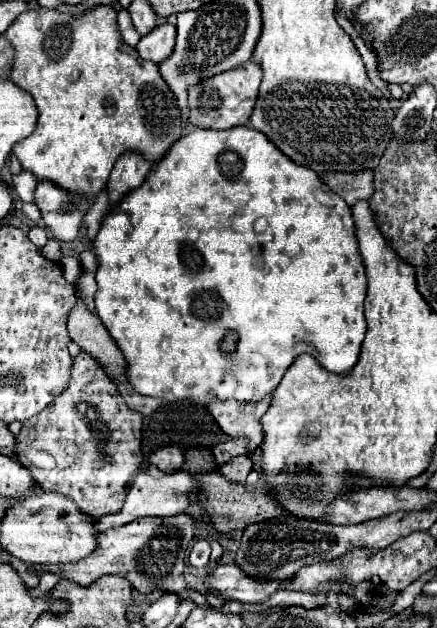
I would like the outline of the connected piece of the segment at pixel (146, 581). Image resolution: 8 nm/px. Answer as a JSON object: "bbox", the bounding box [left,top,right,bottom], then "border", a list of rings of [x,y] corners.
{"bbox":[33,514,195,594],"border":[[[187,514],[169,518],[139,518],[121,528],[111,528],[97,534],[97,548],[93,554],[83,558],[83,562],[73,562],[71,566],[33,566],[33,570],[35,574],[57,574],[79,586],[87,586],[105,574],[117,574],[127,578],[141,594],[149,594],[153,590],[181,594],[187,590],[187,584],[183,582],[183,558],[193,534],[195,520]]]}

